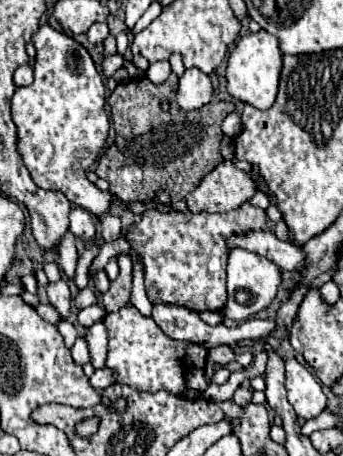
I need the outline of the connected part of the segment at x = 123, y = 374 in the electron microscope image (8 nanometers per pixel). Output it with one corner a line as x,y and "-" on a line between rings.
122,307
116,313
108,313
104,317
104,325
108,329
108,359
106,367
112,367
118,373
118,383
126,383
140,391
160,391
166,389
170,393
184,391
184,349
188,343
174,343
174,339
166,337
160,327
152,321
152,317
142,317
136,307

